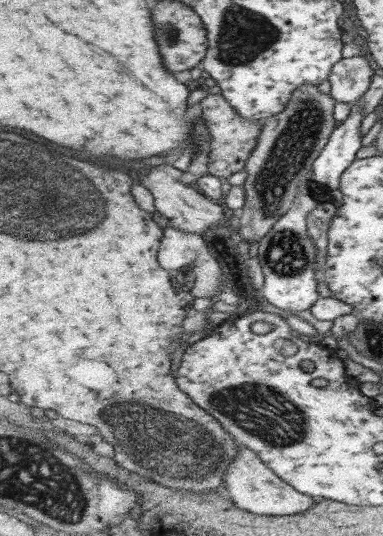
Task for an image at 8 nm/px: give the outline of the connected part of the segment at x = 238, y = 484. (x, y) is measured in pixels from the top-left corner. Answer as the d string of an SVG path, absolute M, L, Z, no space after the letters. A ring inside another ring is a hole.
M241 445L241 457L233 460L229 468L228 476L225 478L227 486L225 493L235 501L241 508L254 512L255 514L273 515L274 517L291 517L297 513L303 513L313 509L319 501L316 497L303 494L284 478L281 478L273 467L260 457L256 450L247 445Z

